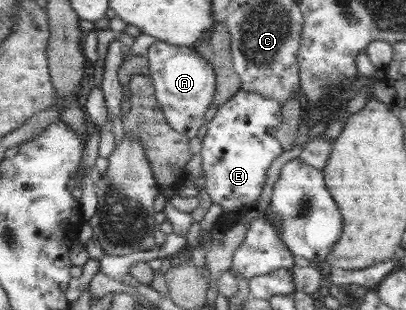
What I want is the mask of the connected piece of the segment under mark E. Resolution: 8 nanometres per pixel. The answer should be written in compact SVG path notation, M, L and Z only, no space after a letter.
M242 89L218 106L211 120L205 123L206 133L201 138L199 153L202 158L201 176L209 199L222 208L216 224L224 230L240 222L260 196L266 169L283 151L274 138L280 123L280 104Z

